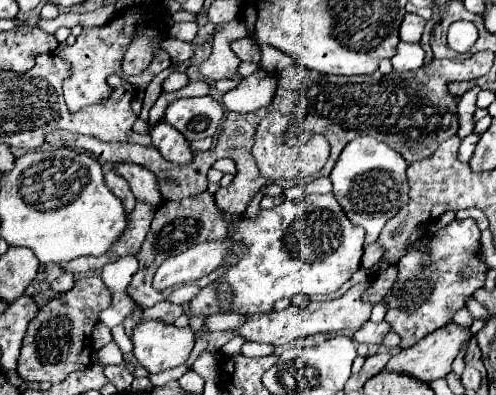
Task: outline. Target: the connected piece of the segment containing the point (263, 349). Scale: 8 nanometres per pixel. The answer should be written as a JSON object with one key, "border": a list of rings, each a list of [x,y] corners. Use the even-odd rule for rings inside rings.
{"border":[[[259,344],[259,346],[243,346],[241,348],[243,354],[247,356],[267,356],[267,354],[273,354],[275,352],[275,346],[273,344]]]}

